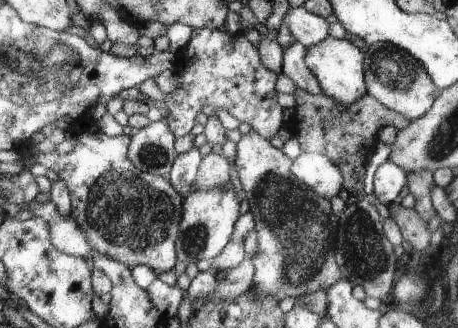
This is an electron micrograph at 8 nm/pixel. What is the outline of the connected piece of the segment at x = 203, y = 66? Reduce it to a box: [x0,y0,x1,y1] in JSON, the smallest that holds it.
[164,29,284,140]

